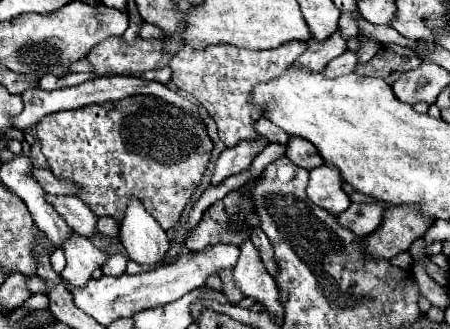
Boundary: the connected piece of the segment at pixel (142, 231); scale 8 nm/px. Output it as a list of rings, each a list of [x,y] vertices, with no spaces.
[[[129,197],[119,237],[129,257],[137,263],[155,265],[169,249],[165,229],[157,225],[157,219],[147,213],[147,209],[141,205],[141,201],[137,201],[137,197]]]

